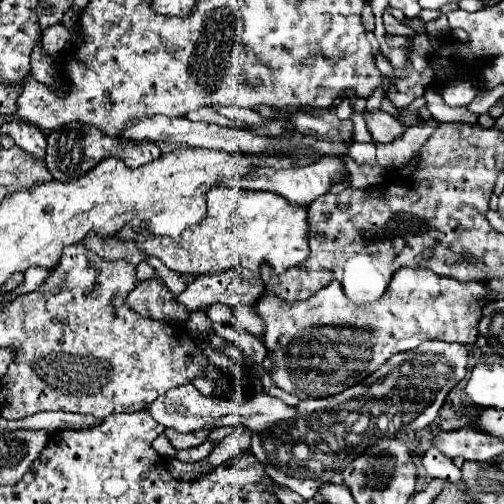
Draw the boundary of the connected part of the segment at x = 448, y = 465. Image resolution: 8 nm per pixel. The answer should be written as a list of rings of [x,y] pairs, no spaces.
[[[430,448],[428,452],[424,452],[424,456],[420,458],[420,464],[432,478],[444,478],[446,482],[452,482],[452,484],[462,482],[460,468],[456,468],[452,460],[442,452],[438,452],[436,448]]]

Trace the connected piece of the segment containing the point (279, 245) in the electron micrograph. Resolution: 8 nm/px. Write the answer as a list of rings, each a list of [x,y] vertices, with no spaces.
[[[216,186],[214,190],[208,190],[206,200],[206,218],[200,224],[188,226],[182,232],[180,244],[162,236],[160,244],[154,246],[154,256],[160,258],[170,270],[206,276],[236,268],[238,264],[252,272],[260,272],[262,266],[268,264],[270,274],[282,274],[308,258],[306,208],[292,206],[286,198],[274,192],[240,190],[232,186]]]

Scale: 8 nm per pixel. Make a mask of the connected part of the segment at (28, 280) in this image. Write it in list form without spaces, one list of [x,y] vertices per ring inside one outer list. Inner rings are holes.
[[[38,266],[30,268],[30,270],[24,274],[22,286],[18,286],[18,288],[14,290],[14,294],[18,296],[18,294],[26,294],[26,292],[38,290],[38,286],[42,286],[42,282],[44,282],[48,276],[50,276],[50,270],[46,270],[46,268],[38,268]]]

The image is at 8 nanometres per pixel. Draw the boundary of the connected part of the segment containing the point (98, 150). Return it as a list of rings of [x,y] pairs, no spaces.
[[[72,122],[70,126],[58,128],[56,132],[52,132],[48,136],[48,150],[46,150],[46,166],[50,170],[50,174],[54,176],[54,180],[60,182],[70,182],[80,178],[82,174],[86,174],[88,170],[92,170],[100,160],[104,160],[106,156],[118,156],[120,160],[124,160],[124,164],[128,168],[138,168],[142,164],[152,162],[154,158],[160,156],[160,150],[156,144],[144,144],[144,146],[132,146],[132,144],[120,144],[118,138],[110,138],[106,134],[102,134],[100,130],[92,128],[92,126],[84,126],[80,122]]]

